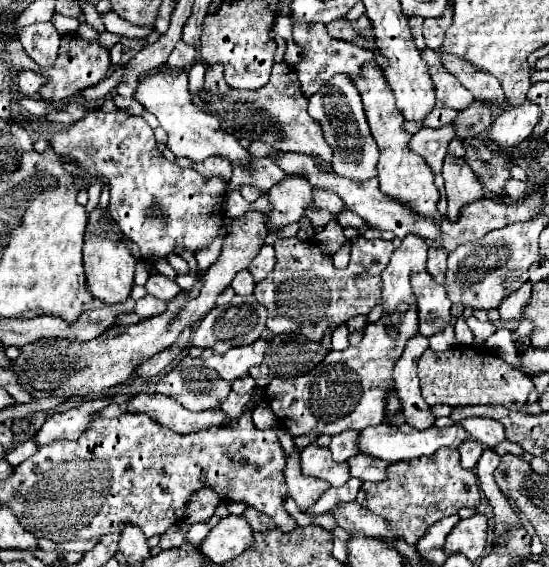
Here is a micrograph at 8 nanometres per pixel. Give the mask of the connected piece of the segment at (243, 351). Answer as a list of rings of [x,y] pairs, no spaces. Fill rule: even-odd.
[[[259,338],[247,346],[233,346],[225,354],[213,354],[211,350],[205,350],[201,358],[203,358],[205,366],[217,370],[217,374],[223,380],[233,382],[239,376],[247,374],[251,366],[259,366],[263,362],[267,348],[269,348],[267,342]]]

